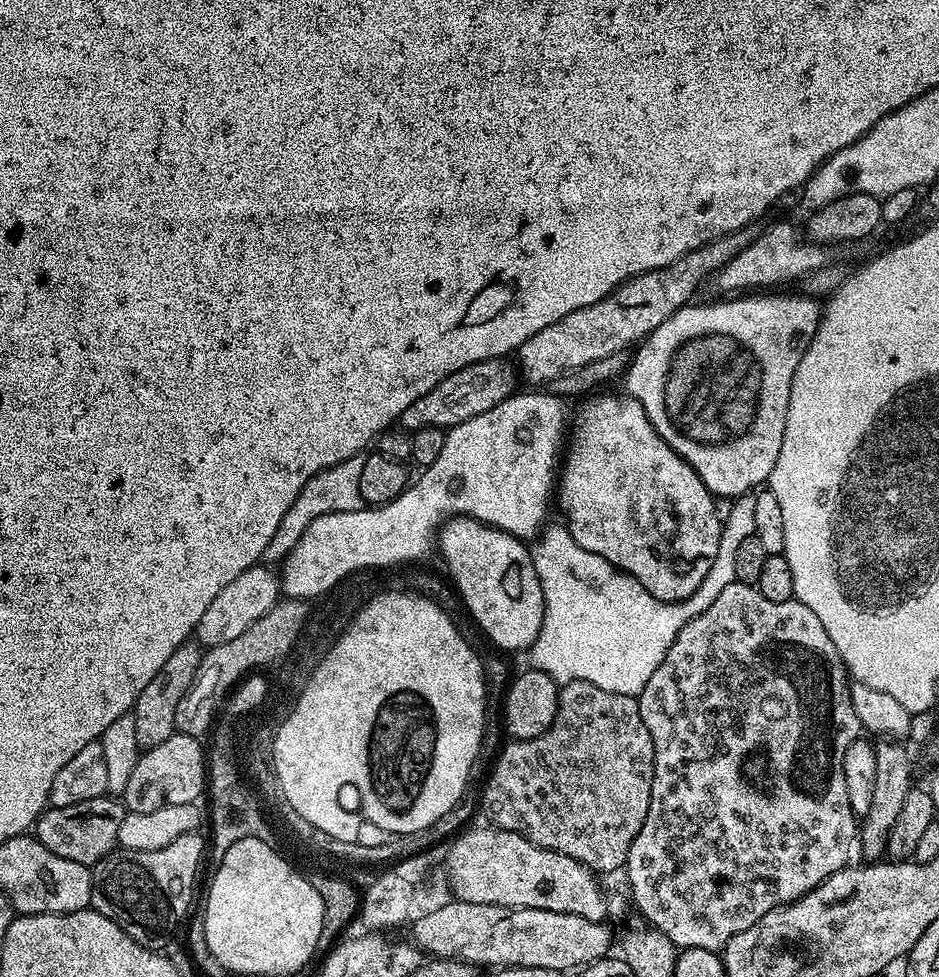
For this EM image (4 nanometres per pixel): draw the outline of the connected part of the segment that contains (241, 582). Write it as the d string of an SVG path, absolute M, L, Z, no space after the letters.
M268 566L247 568L242 570L242 574L238 574L238 578L234 578L234 582L222 586L218 598L214 598L206 614L202 614L194 633L195 639L205 649L230 642L230 638L238 638L238 634L250 630L250 626L254 626L254 622L258 622L262 614L269 612L278 603L282 596L282 584L277 573L275 576L271 570L273 569Z

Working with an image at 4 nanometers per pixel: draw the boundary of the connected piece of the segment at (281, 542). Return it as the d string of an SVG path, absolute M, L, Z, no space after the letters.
M360 453L352 455L345 462L336 463L334 467L328 467L320 471L303 487L294 505L286 512L278 530L274 532L273 538L263 551L261 559L268 564L281 563L288 556L290 550L297 545L299 538L306 530L310 522L322 514L328 513L348 513L350 510L362 508L365 503L361 496L361 487L358 483L361 478L363 467L365 466L365 455Z

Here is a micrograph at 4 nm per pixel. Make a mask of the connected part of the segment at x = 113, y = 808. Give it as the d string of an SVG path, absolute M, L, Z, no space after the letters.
M107 795L90 798L90 802L74 802L74 806L48 806L36 818L34 835L46 850L58 854L58 858L91 866L117 847L118 826L122 826L125 814L123 803Z

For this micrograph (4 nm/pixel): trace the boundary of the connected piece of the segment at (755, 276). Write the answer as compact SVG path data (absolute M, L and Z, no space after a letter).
M772 224L761 236L757 235L751 244L747 244L741 252L720 271L715 273L714 281L724 294L740 294L745 290L770 290L774 284L784 284L787 280L803 281L805 276L825 267L829 263L829 249L823 244L806 238L792 224Z

